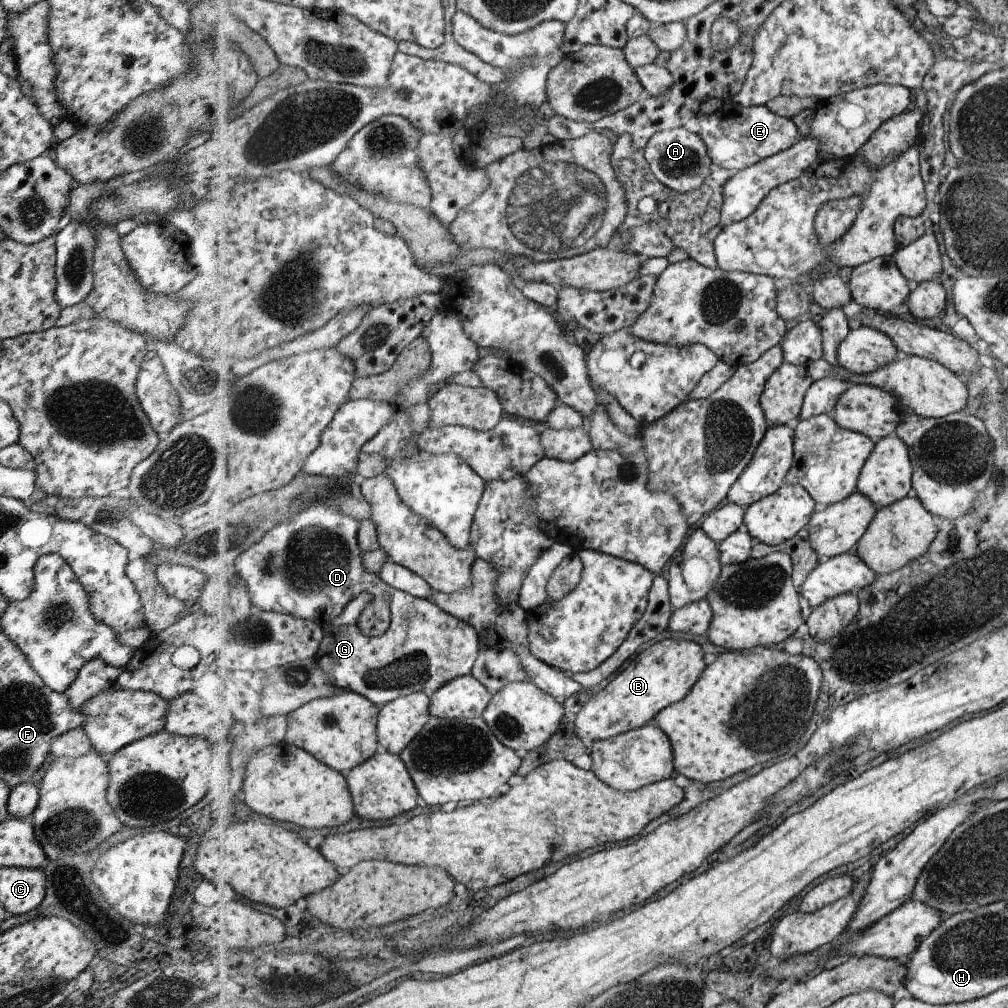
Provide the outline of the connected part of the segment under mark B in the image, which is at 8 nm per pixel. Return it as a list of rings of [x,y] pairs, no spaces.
[[[662,639],[652,644],[581,709],[576,718],[576,733],[595,743],[654,723],[661,711],[692,691],[708,665],[704,648],[698,642]]]

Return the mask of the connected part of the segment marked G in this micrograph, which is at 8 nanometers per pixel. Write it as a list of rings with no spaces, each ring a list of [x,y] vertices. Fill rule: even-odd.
[[[389,588],[391,608],[391,623],[386,631],[376,637],[363,636],[359,630],[359,616],[361,610],[371,602],[372,594],[364,592],[345,607],[343,614],[336,618],[333,623],[324,628],[324,639],[321,643],[320,652],[315,657],[318,663],[327,670],[332,683],[337,688],[361,693],[382,708],[396,698],[404,697],[413,693],[425,693],[430,698],[452,680],[463,675],[471,674],[480,649],[479,636],[475,628],[463,622],[458,616],[452,616],[441,610],[432,600],[413,596],[396,588]]]

